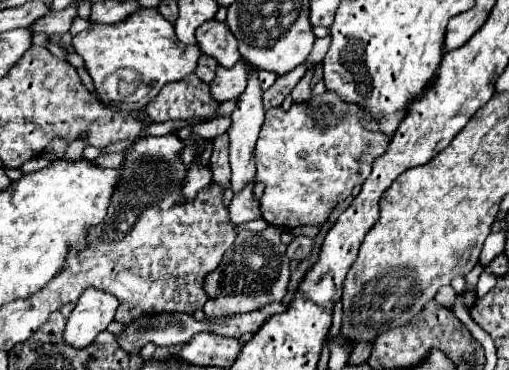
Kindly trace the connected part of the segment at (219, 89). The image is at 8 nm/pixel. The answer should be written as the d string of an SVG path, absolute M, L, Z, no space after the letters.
M240 59L232 69L218 67L216 79L210 83L212 85L212 97L220 99L220 101L240 97L248 85L250 75L254 75L254 73L258 73L258 67L254 67L246 59Z

